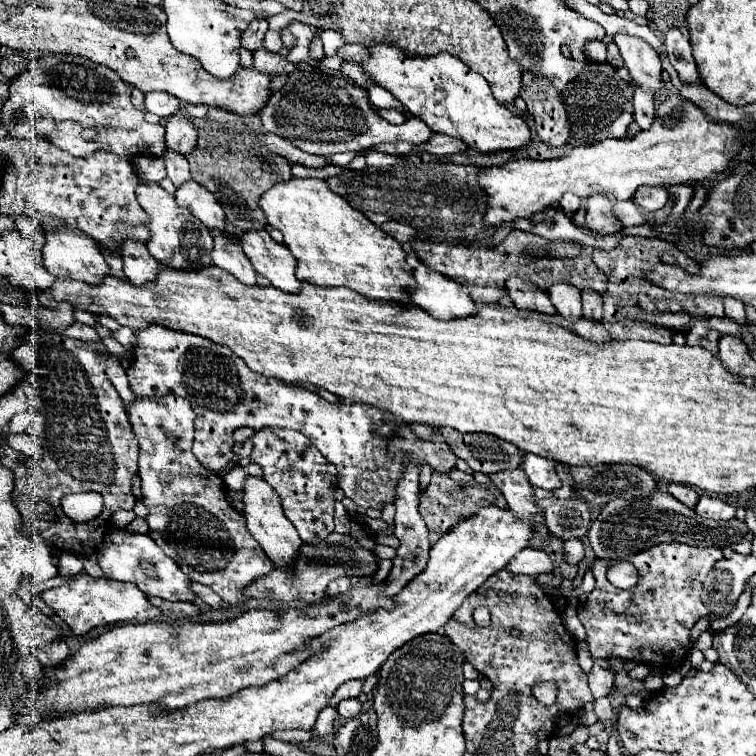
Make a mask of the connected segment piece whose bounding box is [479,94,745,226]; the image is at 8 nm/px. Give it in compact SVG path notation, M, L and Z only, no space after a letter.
M669 94L655 112L655 120L649 130L637 132L633 138L607 138L591 146L577 146L567 156L555 160L511 160L501 166L481 168L479 186L487 196L485 224L499 226L501 222L513 222L517 218L529 218L531 214L543 212L547 208L559 206L559 200L565 192L573 192L579 198L593 194L605 194L617 200L631 200L639 186L673 186L673 184L695 184L711 178L711 174L721 174L727 170L729 162L739 154L745 138L739 138L739 128L725 122L713 122L707 114L697 108L693 102Z

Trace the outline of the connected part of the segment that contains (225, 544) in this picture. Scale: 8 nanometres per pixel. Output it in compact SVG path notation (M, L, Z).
M167 394L163 398L137 398L129 408L129 420L135 438L139 442L139 478L141 478L143 504L149 508L149 516L147 516L149 536L169 558L177 562L177 566L193 582L201 582L209 586L227 604L239 606L241 602L245 602L245 598L241 598L241 590L245 590L249 582L255 582L257 578L269 574L269 570L273 570L273 562L265 556L261 546L247 532L245 516L241 512L235 512L235 508L227 502L223 480L217 478L217 474L203 468L193 456L191 444L193 444L195 414L189 402L173 394Z

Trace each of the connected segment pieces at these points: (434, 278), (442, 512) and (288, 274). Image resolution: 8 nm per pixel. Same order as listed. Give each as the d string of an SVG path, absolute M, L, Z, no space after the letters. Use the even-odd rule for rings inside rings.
M419 264L413 276L417 280L417 290L411 292L411 300L433 318L467 318L477 312L467 286L425 268L425 264Z
M433 472L431 476L431 484L427 486L427 490L421 494L421 504L419 504L419 512L429 528L429 540L431 544L435 544L445 532L449 532L455 524L459 524L461 520L477 514L477 510L485 508L485 506L497 506L497 508L507 508L507 502L503 498L503 494L493 488L493 486L467 486L465 482L455 482L451 480L447 474L439 474Z
M253 230L243 234L241 246L255 270L269 278L275 288L289 294L297 294L301 290L301 282L295 276L297 262L293 254L289 254L285 244L273 242L267 230Z

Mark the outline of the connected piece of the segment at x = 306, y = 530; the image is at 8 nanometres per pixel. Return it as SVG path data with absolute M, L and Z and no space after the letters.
M261 428L251 436L251 462L263 468L265 482L279 494L281 506L289 522L297 528L303 542L321 542L333 532L333 506L337 486L337 470L319 450L297 430Z

